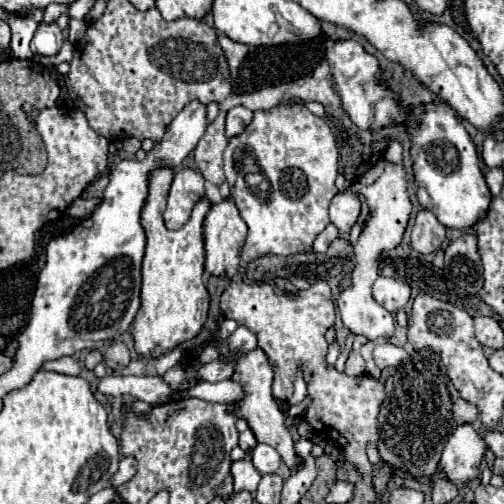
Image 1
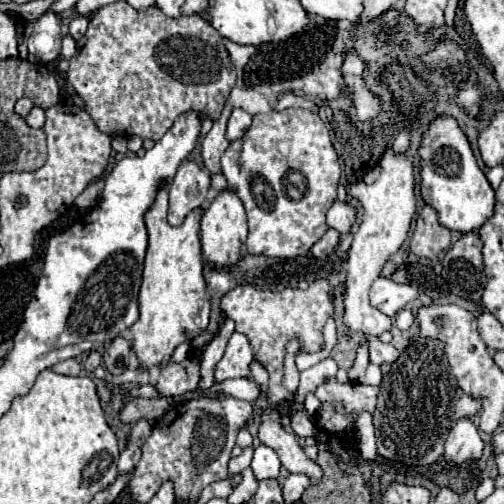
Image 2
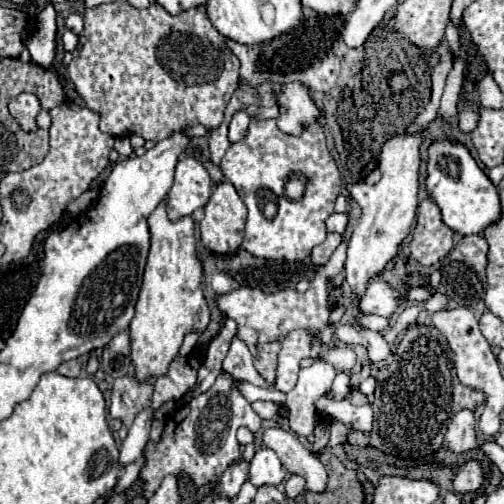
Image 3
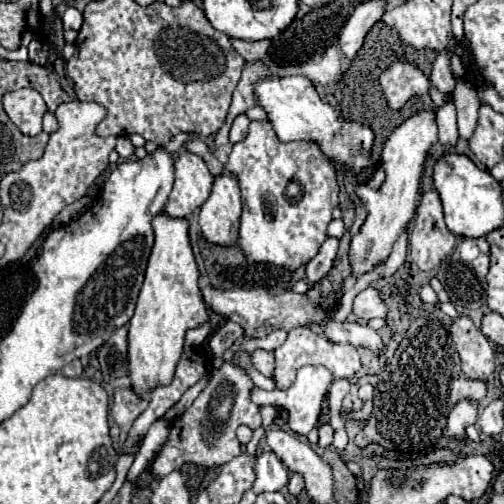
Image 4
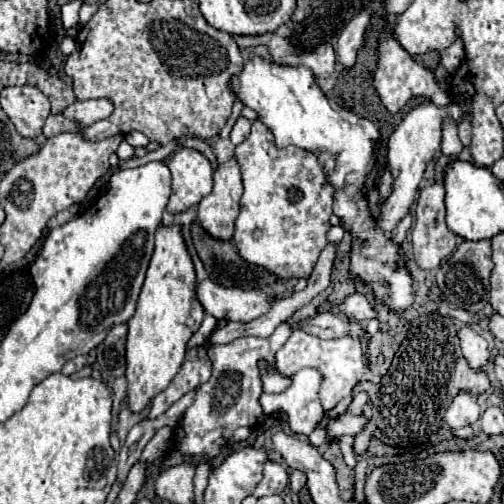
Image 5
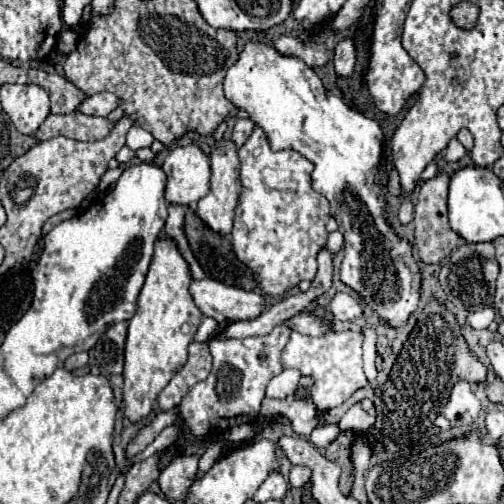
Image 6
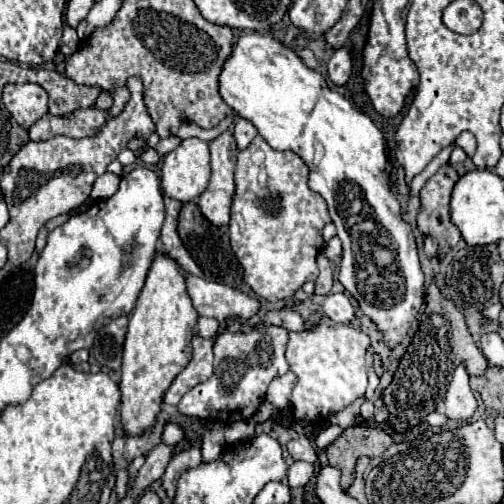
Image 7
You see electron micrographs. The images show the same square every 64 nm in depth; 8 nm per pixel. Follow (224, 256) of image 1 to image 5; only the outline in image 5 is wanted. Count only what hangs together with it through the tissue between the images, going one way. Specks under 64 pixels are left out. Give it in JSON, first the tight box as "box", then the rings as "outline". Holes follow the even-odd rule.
{"box":[198,158,242,240],"outline":[[[236,158],[214,166],[214,188],[198,204],[198,222],[202,228],[220,240],[230,240],[234,232],[234,220],[240,210],[242,178]]]}

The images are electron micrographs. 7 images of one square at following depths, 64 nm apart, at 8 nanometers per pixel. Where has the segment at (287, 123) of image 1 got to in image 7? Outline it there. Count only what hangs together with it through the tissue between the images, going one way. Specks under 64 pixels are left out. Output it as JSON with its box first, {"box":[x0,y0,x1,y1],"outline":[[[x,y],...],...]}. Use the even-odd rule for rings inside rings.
{"box":[228,136,330,302],"outline":[[[256,136],[246,150],[238,152],[238,164],[234,172],[236,192],[232,200],[228,236],[230,236],[232,252],[244,270],[244,282],[254,290],[254,294],[260,300],[266,300],[266,302],[288,300],[306,282],[316,282],[316,276],[318,276],[316,256],[318,256],[318,250],[322,250],[324,246],[322,228],[330,222],[330,216],[328,216],[324,198],[308,188],[308,172],[310,170],[300,156],[296,156],[294,152],[278,152],[270,148],[262,136]],[[268,196],[280,198],[282,208],[276,214],[272,214],[264,206],[264,200]]]}

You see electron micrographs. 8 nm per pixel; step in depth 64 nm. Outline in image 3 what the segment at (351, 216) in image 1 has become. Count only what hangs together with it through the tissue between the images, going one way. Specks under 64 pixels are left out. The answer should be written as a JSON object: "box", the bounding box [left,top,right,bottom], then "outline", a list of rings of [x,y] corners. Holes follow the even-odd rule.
{"box":[326,214,348,234],"outline":[[[332,214],[328,220],[326,220],[326,228],[328,232],[336,232],[336,234],[344,234],[346,226],[348,226],[348,214]]]}

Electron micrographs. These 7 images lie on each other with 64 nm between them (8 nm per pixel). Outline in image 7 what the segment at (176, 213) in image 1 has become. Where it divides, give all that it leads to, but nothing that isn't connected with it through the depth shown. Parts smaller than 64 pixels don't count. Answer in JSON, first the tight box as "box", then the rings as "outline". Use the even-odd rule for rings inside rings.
{"box":[162,138,210,202],"outline":[[[186,138],[162,162],[162,188],[170,198],[190,202],[206,188],[210,178],[210,148],[200,138]]]}

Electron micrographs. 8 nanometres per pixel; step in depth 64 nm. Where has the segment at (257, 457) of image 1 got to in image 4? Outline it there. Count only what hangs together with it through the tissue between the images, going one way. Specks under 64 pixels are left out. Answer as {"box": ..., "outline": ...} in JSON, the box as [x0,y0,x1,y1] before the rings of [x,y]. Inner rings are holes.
{"box":[252,452,288,492],"outline":[[[274,452],[260,454],[256,460],[256,482],[252,490],[260,492],[278,492],[288,484],[288,470]]]}

